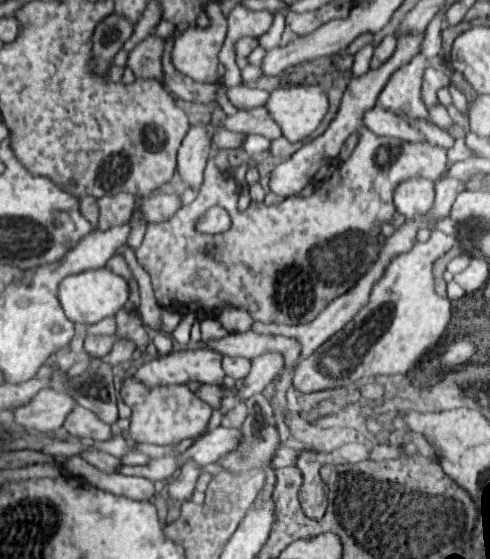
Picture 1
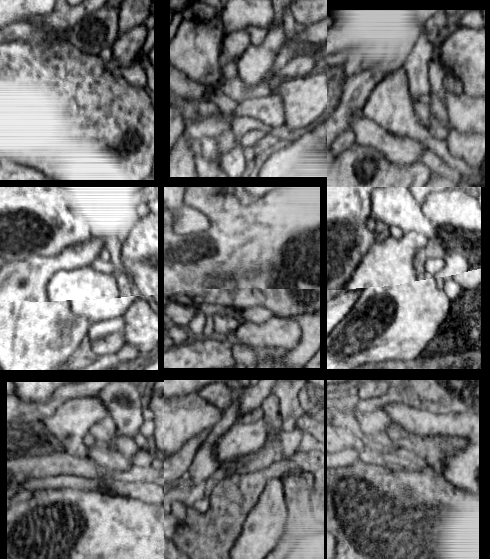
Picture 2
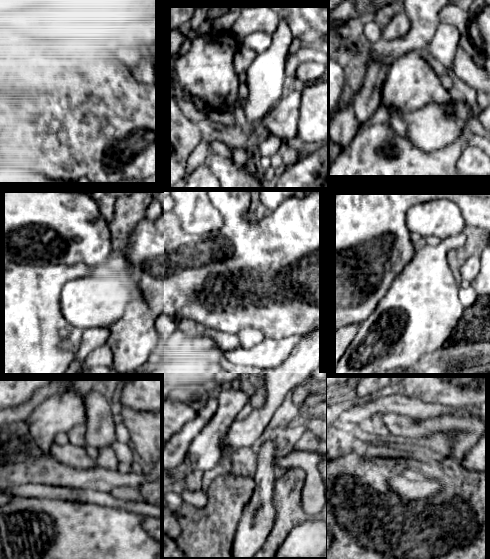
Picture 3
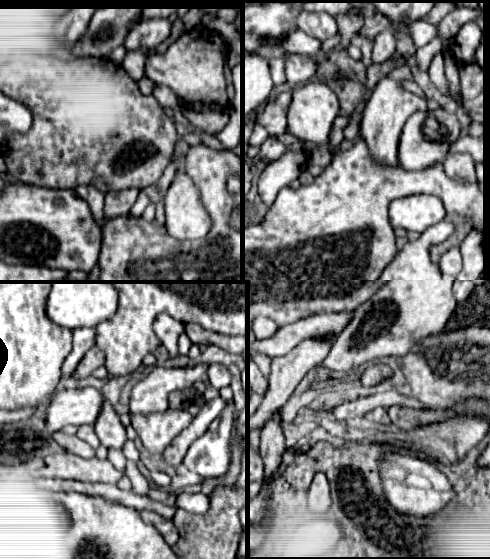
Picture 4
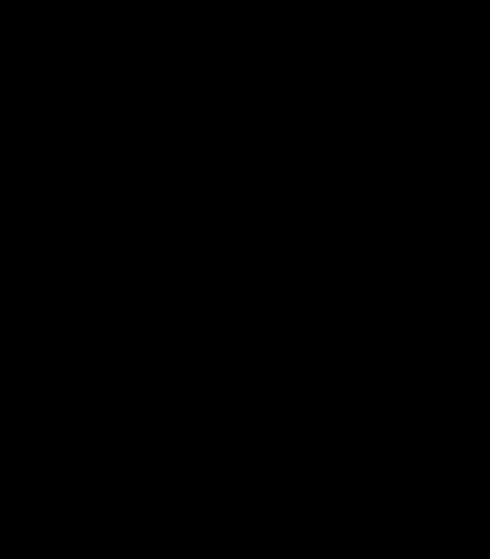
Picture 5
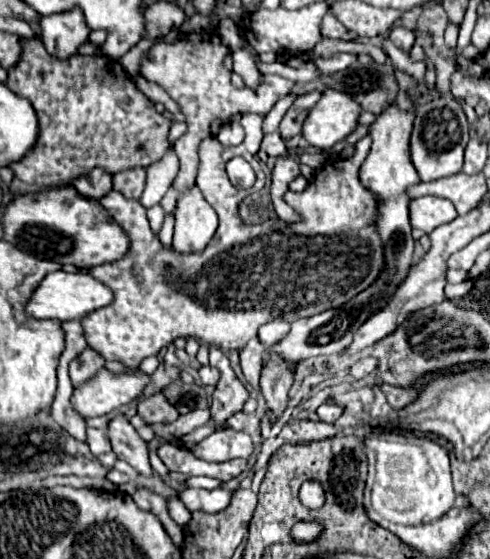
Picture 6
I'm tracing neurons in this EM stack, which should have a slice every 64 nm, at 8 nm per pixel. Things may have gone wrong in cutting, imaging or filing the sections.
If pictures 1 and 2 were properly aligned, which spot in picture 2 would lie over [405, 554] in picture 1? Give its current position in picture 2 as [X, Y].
[400, 558]

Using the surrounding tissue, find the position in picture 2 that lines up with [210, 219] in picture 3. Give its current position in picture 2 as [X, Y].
[192, 219]

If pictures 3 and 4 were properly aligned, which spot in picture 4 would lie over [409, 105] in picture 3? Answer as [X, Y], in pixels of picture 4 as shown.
[392, 123]

